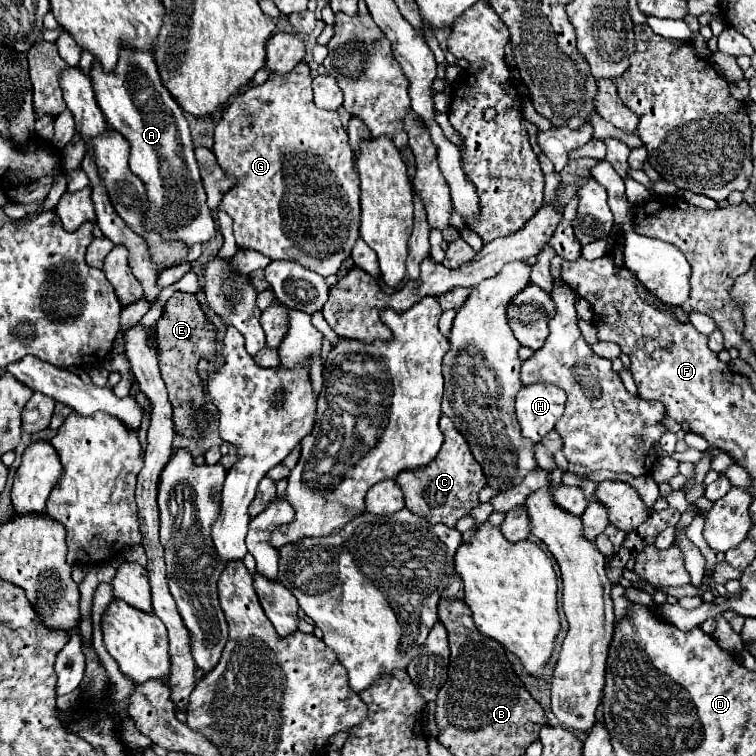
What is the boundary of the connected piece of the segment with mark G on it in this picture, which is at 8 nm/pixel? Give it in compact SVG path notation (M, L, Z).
M305 62L287 74L269 74L261 86L239 94L215 126L213 152L221 170L235 178L235 186L223 196L219 210L233 218L239 248L257 250L271 260L295 260L321 276L337 274L359 238L359 176L339 114L317 108L313 102Z

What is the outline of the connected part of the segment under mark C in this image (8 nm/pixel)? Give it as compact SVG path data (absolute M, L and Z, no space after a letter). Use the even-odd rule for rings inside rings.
M441 416L439 422L445 442L437 454L435 460L431 460L425 468L419 470L405 470L397 476L397 484L405 494L405 506L423 518L427 518L433 524L445 524L455 526L463 516L469 516L475 506L479 506L479 490L487 484L481 466L473 458L467 440L455 430L451 418Z

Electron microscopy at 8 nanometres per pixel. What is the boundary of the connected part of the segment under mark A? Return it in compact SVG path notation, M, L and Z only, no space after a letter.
M125 48L111 74L105 74L95 62L91 82L107 124L131 144L131 172L145 182L151 202L147 226L159 230L163 240L183 240L187 246L213 240L217 236L217 228L205 202L189 126L183 110L163 86L153 56L149 52Z

